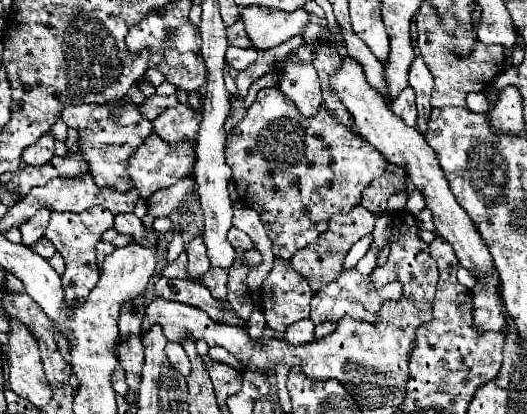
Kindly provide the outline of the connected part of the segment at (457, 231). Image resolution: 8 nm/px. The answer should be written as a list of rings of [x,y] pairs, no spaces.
[[[352,58],[342,60],[340,70],[330,78],[332,88],[336,90],[338,98],[342,100],[342,104],[346,106],[346,110],[352,114],[354,118],[354,126],[358,128],[358,134],[368,140],[376,150],[380,150],[384,154],[384,158],[390,164],[398,164],[406,170],[406,176],[412,180],[412,184],[422,190],[422,196],[426,200],[426,206],[432,212],[436,230],[440,232],[440,236],[444,240],[448,240],[454,248],[456,258],[460,260],[460,264],[464,268],[468,268],[476,278],[482,278],[486,274],[494,274],[494,260],[488,252],[488,246],[482,242],[482,238],[478,236],[470,216],[460,208],[460,204],[456,202],[454,194],[448,188],[448,182],[444,178],[444,172],[438,164],[438,158],[434,156],[434,150],[426,144],[424,136],[416,130],[406,126],[398,116],[394,116],[394,112],[390,110],[388,102],[366,82],[364,78],[364,70],[360,64],[356,64]]]

